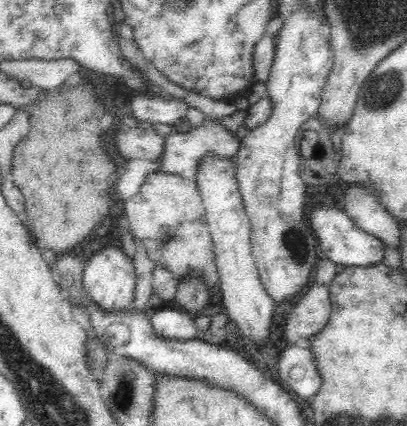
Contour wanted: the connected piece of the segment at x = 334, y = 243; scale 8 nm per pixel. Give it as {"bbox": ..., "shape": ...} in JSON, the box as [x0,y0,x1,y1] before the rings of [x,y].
{"bbox":[308,204,383,267],"shape":[[[317,204],[308,215],[308,224],[312,227],[319,244],[317,254],[320,258],[327,258],[344,267],[368,267],[382,263],[383,242],[378,237],[360,230],[345,211],[330,207],[328,204]]]}

